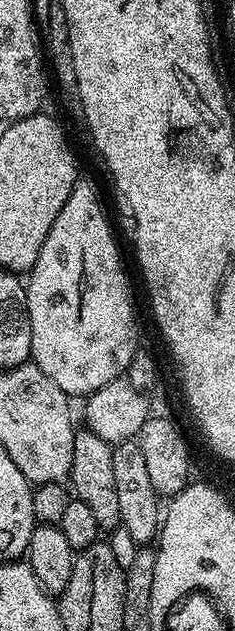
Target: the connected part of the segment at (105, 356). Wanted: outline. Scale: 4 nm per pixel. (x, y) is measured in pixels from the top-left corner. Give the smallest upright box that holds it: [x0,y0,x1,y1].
[24,176,140,396]

